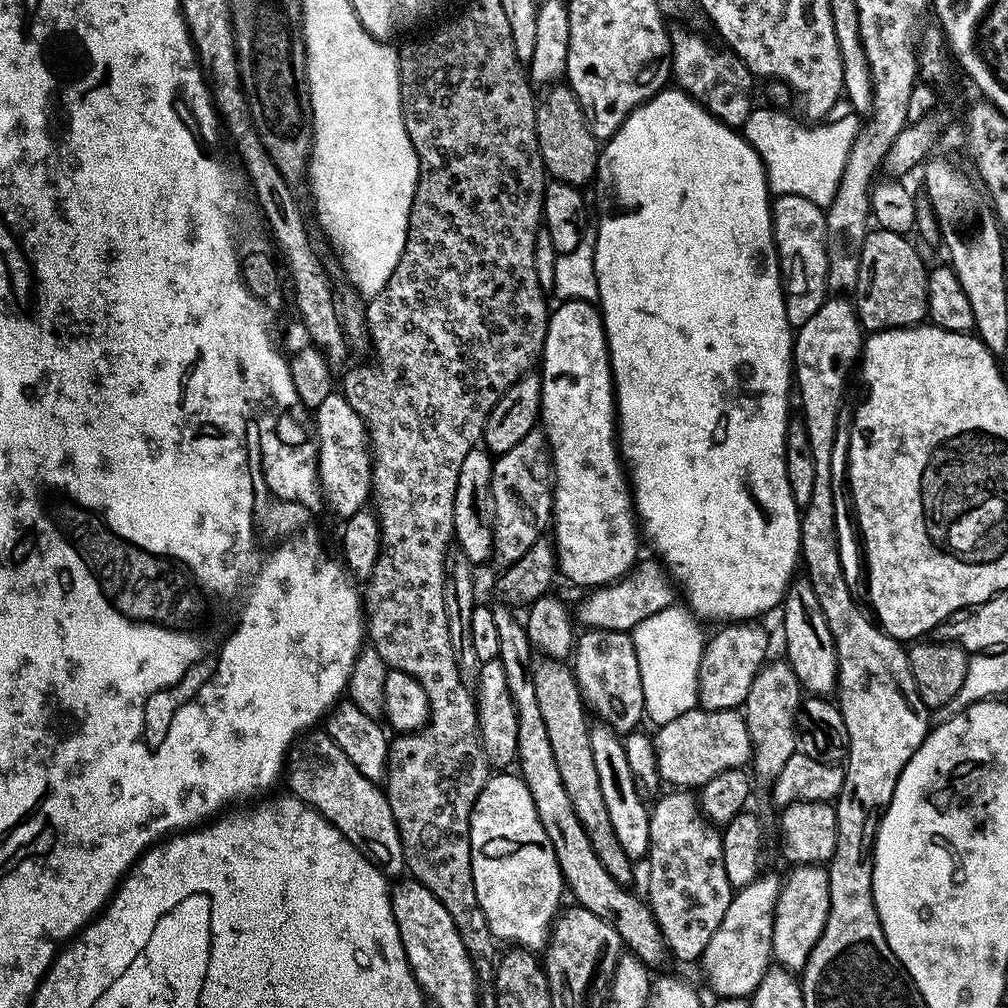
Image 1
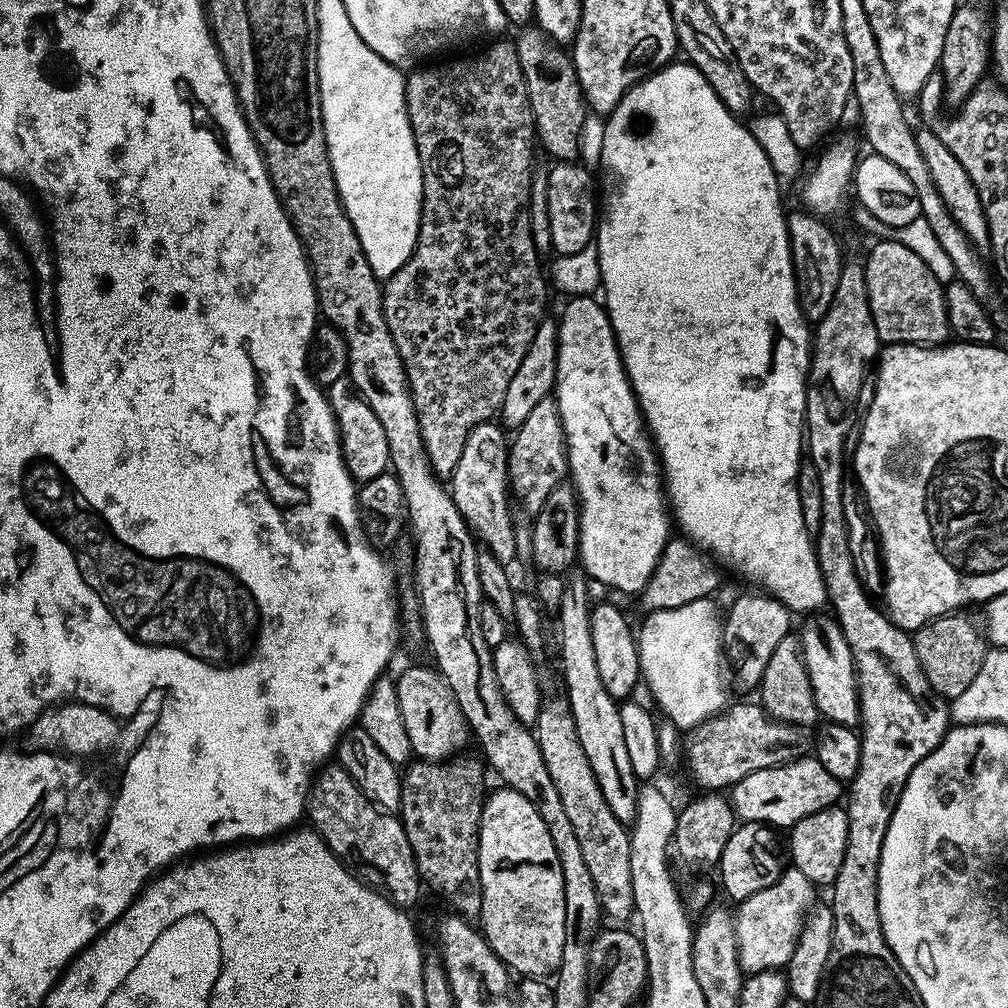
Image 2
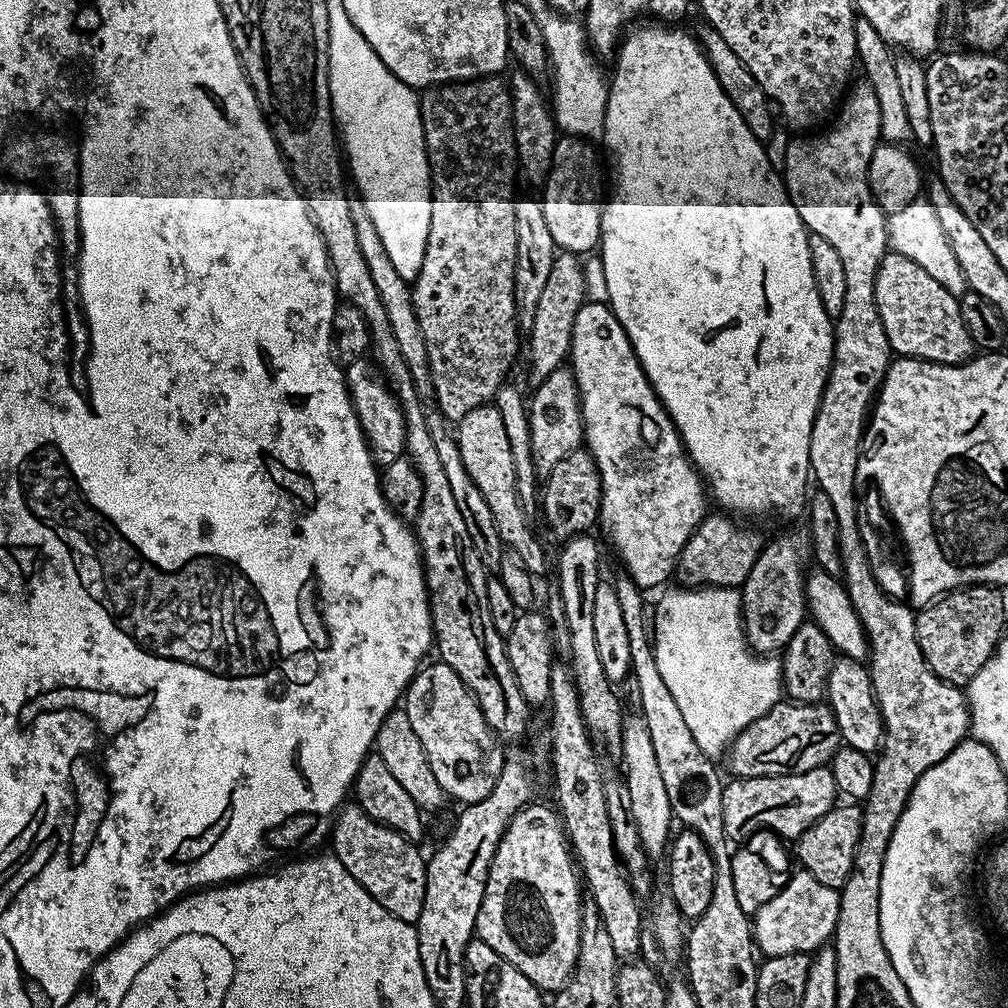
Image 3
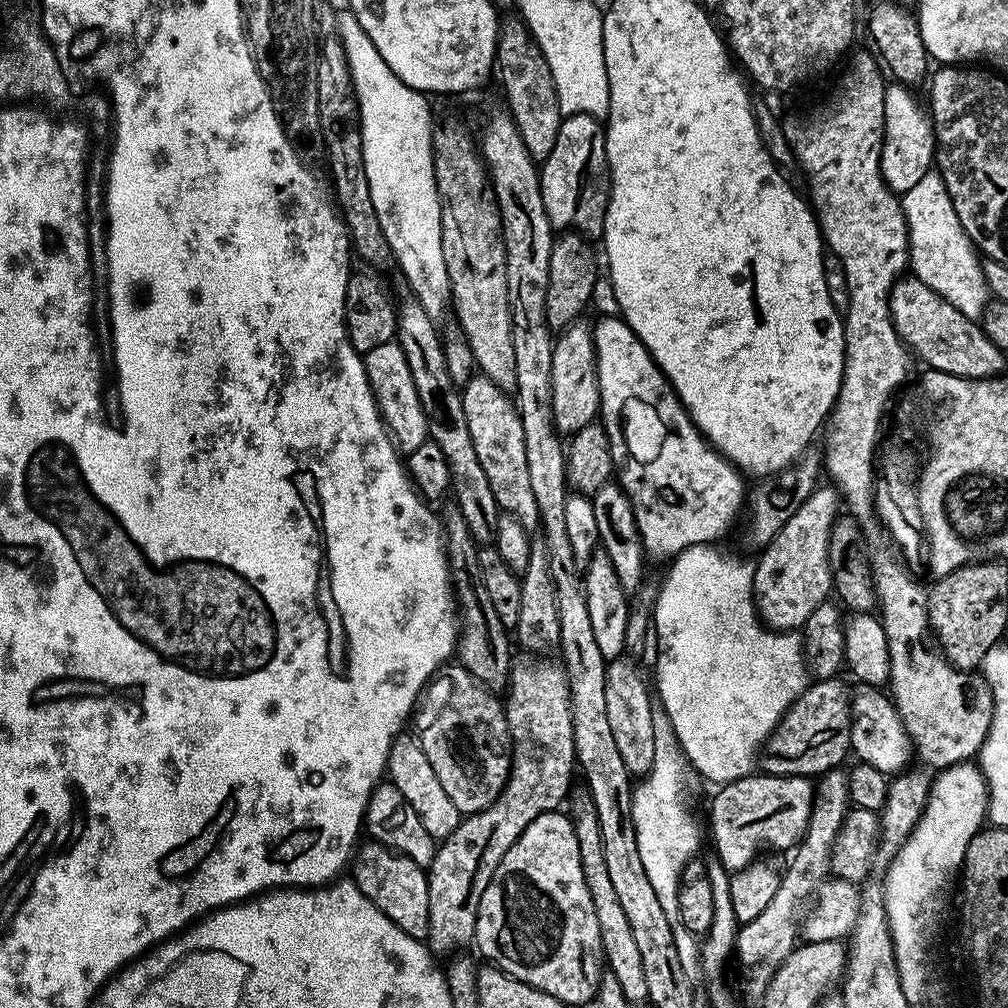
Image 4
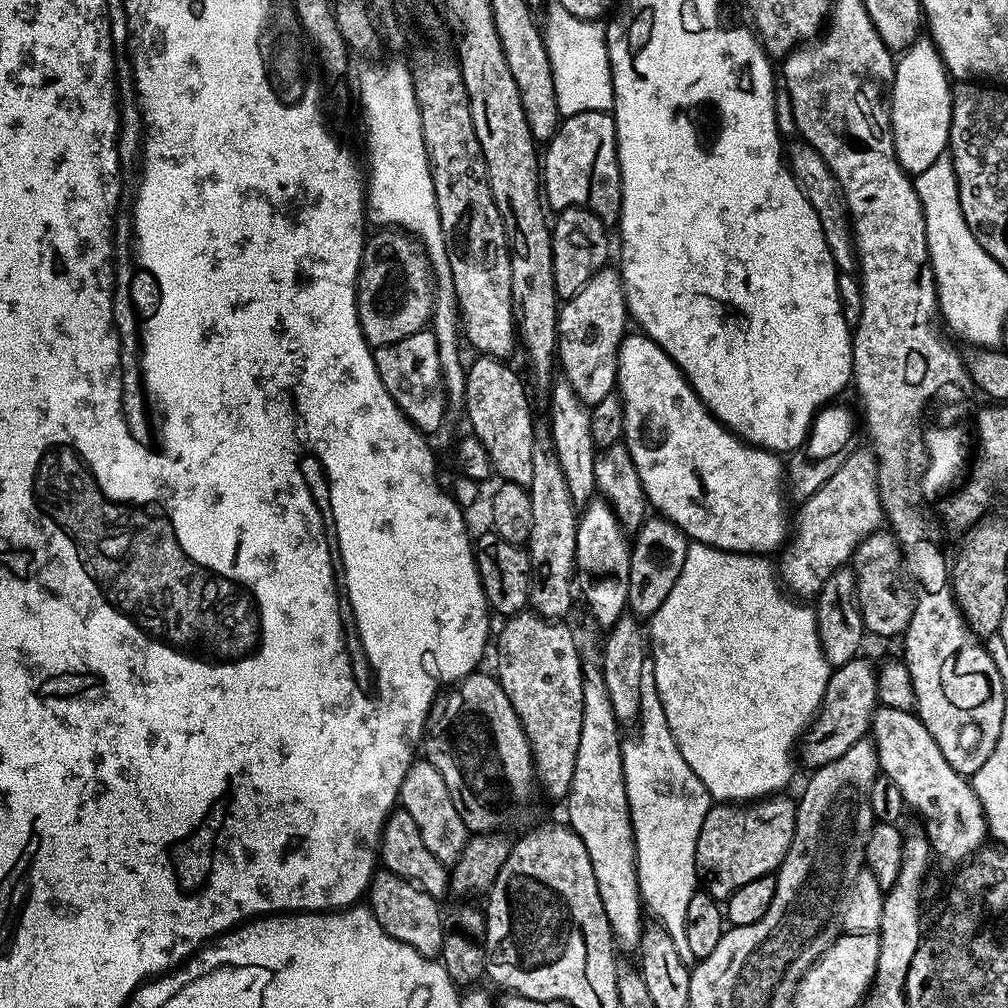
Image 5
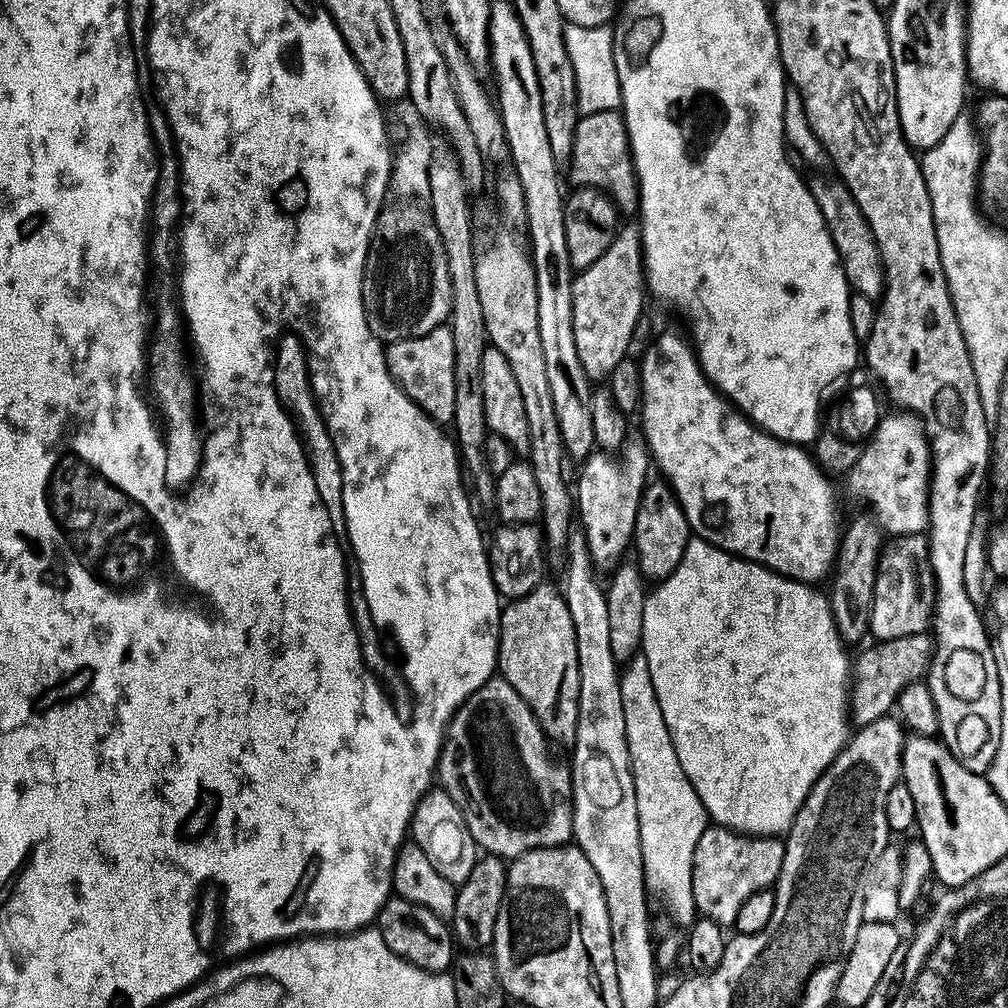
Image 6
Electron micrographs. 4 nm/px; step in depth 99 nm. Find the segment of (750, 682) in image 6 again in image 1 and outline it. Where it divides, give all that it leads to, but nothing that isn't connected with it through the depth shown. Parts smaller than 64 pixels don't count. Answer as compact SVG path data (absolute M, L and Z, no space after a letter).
M673 606L658 610L658 614L652 614L650 618L638 622L638 626L630 633L636 647L638 670L642 674L644 714L656 726L674 722L678 714L686 714L698 704L698 670L706 636L700 633L701 625L681 608Z

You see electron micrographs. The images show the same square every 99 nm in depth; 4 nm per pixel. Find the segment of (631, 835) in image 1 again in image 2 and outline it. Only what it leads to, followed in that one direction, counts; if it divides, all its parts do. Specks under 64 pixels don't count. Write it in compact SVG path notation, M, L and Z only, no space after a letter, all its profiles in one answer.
M569 575L564 585L562 602L558 609L560 615L560 668L564 671L564 684L568 687L566 699L571 708L574 726L577 727L578 742L589 759L590 768L601 786L607 806L614 816L625 826L636 819L636 807L640 797L641 785L630 766L626 742L622 738L622 718L620 704L602 686L598 674L598 662L594 658L594 638L592 637L592 610L588 604L588 588L583 575Z

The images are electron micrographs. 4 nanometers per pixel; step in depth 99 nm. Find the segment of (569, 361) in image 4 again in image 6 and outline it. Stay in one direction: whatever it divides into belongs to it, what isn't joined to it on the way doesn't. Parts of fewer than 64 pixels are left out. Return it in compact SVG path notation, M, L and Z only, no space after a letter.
M635 223L625 228L623 225L610 246L606 246L606 254L602 254L594 266L579 269L572 282L574 347L578 350L578 362L582 362L582 370L586 370L589 381L603 381L612 373L614 366L629 355L634 326L646 312L644 296L646 300L640 229Z

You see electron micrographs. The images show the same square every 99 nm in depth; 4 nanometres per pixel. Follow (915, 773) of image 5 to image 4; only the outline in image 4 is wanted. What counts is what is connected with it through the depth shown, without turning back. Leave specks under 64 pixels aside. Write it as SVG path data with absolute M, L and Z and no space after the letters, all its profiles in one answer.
M860 686L857 689L852 692L850 726L851 751L856 756L855 759L859 763L874 766L874 770L885 774L903 773L909 767L908 759L913 759L914 745L912 739L908 737L908 731L896 705L892 703L891 695L879 688Z

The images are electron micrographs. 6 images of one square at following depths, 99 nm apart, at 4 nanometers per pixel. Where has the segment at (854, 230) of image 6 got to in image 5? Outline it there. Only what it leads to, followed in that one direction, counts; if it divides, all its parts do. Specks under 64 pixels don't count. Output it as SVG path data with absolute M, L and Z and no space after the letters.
M793 139L792 145L786 148L786 163L792 171L794 182L806 194L806 202L814 206L814 214L818 214L818 222L822 226L822 234L826 238L826 246L832 255L832 261L840 272L855 273L858 268L858 257L854 251L852 239L852 225L848 214L848 207L844 201L844 192L840 188L838 178L826 166L826 158L814 150L814 146L805 144L803 140Z

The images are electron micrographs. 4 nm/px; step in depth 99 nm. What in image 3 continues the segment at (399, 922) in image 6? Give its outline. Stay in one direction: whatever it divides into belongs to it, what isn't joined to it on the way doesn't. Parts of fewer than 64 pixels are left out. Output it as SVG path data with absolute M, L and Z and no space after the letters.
M348 802L332 821L331 844L331 851L342 862L342 866L350 870L352 877L383 908L402 918L402 922L415 925L416 919L422 914L428 870L425 853L420 853L413 841L404 839L402 834L367 816L359 804Z

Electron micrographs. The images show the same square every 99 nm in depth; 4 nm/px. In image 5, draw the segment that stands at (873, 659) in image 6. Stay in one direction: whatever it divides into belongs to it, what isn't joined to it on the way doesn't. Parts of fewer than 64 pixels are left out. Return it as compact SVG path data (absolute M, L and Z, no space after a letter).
M857 658L846 662L835 669L828 677L824 703L816 713L816 719L808 726L798 744L798 760L815 770L834 762L834 758L842 758L854 742L865 739L869 735L872 725L872 714L878 707L876 699L877 669L871 668L864 658Z

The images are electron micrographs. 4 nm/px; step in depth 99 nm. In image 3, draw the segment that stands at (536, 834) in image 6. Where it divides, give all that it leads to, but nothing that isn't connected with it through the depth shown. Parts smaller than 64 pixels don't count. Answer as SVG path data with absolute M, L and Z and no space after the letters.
M443 662L436 664L425 663L412 677L412 683L406 689L406 695L402 700L402 707L408 713L410 726L414 726L414 734L422 741L422 750L426 750L426 758L430 762L430 770L434 770L434 778L438 778L438 786L442 786L445 797L461 800L461 805L467 806L486 798L490 790L498 782L502 774L502 766L506 759L501 741L492 735L488 728L486 718L473 698L472 691L446 666Z

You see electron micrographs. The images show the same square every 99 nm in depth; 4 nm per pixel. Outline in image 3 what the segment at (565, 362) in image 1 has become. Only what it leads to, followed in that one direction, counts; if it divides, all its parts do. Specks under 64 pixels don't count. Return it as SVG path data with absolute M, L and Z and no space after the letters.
M585 302L582 310L578 310L578 318L574 318L570 367L580 392L583 443L594 458L600 475L599 527L604 527L605 534L612 539L624 563L623 571L631 576L632 581L642 590L656 588L675 573L680 552L709 511L706 485L684 451L684 444L664 404L650 386L626 330L622 330L622 322L618 322L607 303Z

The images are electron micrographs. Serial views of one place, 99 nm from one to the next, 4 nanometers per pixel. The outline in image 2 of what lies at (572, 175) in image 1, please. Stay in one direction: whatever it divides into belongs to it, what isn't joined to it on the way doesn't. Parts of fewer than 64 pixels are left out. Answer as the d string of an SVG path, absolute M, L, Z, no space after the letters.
M524 26L514 36L518 62L526 78L526 94L536 120L536 139L556 162L572 162L580 154L580 135L586 117L584 91L580 89L572 57L561 45L550 39L538 26Z

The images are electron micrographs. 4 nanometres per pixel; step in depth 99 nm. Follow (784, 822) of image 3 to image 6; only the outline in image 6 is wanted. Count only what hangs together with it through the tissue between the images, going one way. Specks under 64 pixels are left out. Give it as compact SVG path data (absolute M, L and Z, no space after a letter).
M709 826L705 828L698 846L694 846L692 889L697 913L705 920L721 926L736 923L738 910L750 894L772 888L782 870L784 840L775 836L746 836L731 828Z

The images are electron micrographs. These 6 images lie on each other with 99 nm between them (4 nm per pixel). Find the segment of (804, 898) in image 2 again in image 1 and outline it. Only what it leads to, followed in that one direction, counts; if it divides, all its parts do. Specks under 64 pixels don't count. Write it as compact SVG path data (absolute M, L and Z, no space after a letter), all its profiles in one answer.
M763 875L733 895L726 918L722 918L718 930L714 930L714 938L710 938L702 957L704 976L717 997L751 997L764 977L760 960L764 966L773 963L772 913L776 911L781 883L781 877Z

